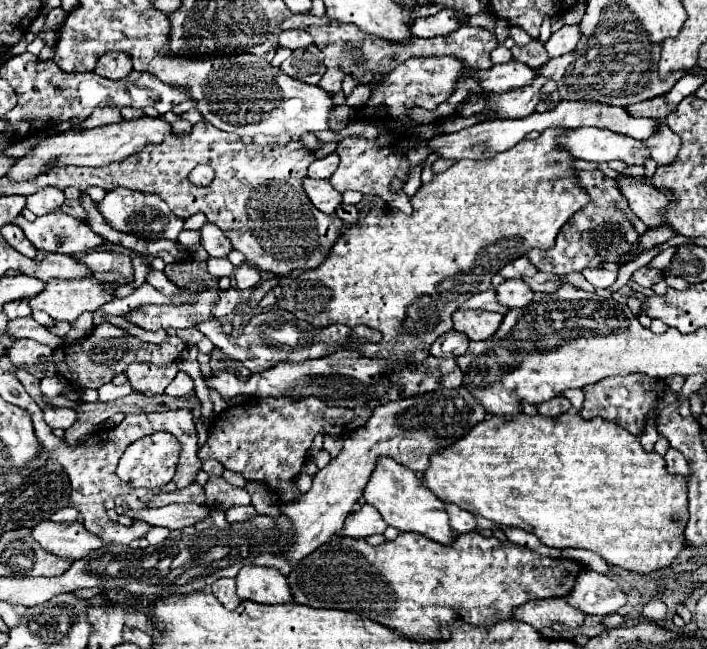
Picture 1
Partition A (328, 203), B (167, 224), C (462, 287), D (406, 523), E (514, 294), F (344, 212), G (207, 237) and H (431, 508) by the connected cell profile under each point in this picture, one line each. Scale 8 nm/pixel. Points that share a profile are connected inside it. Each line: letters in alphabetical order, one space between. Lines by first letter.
A
B
C
D H
E
F
G

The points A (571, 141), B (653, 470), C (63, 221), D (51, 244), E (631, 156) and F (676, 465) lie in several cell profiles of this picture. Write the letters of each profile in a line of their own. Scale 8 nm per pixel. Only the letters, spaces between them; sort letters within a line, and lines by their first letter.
A E
B
C D
F

